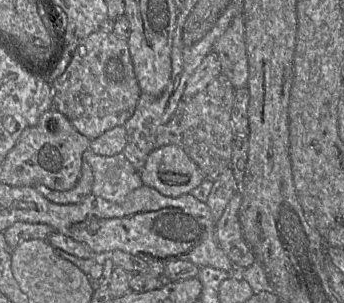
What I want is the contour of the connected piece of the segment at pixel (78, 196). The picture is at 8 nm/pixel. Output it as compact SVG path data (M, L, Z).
M83 161L80 177L72 189L57 191L43 184L37 184L34 185L34 187L51 202L57 204L76 204L82 202L86 197L92 194L93 182L92 169L87 161Z

